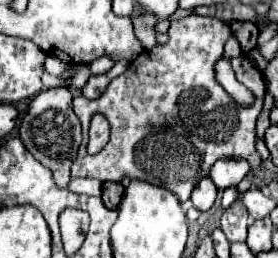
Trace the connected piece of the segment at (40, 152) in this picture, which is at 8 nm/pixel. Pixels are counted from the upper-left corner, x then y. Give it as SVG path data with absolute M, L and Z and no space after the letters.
M49 88L39 92L27 106L25 116L19 124L19 138L25 148L53 172L53 180L59 188L67 188L71 174L69 168L77 158L77 150L81 144L81 122L71 108L71 90L69 88Z

